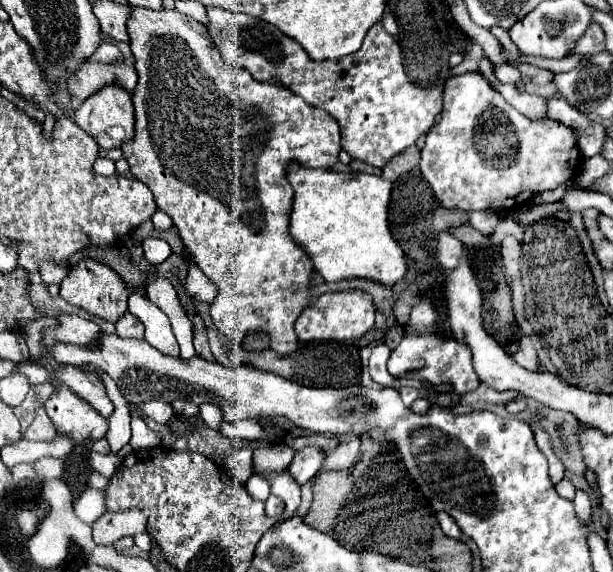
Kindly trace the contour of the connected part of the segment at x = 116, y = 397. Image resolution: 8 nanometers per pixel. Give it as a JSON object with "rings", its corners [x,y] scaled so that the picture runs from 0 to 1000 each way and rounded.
{"rings":[[[137,640],[137,643],[150,643],[166,661],[166,668],[173,675],[173,685],[176,685],[176,696],[186,706],[186,724],[176,731],[179,734],[179,748],[176,748],[173,766],[179,773],[179,787],[189,794],[212,769],[212,717],[209,717],[209,703],[196,689],[189,671],[183,671],[183,664],[166,647],[157,647],[153,640]]]}

